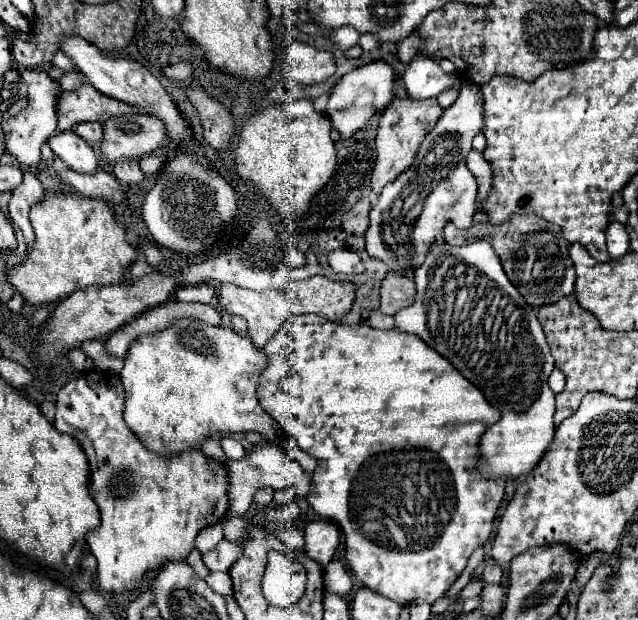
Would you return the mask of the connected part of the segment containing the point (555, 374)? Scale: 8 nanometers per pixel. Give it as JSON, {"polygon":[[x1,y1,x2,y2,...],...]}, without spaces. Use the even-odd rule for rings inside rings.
{"polygon":[[555,368,555,370,551,372,551,376,549,376,549,388,551,388,555,394,563,392,563,388,565,388,565,374,563,374,559,368]]}

